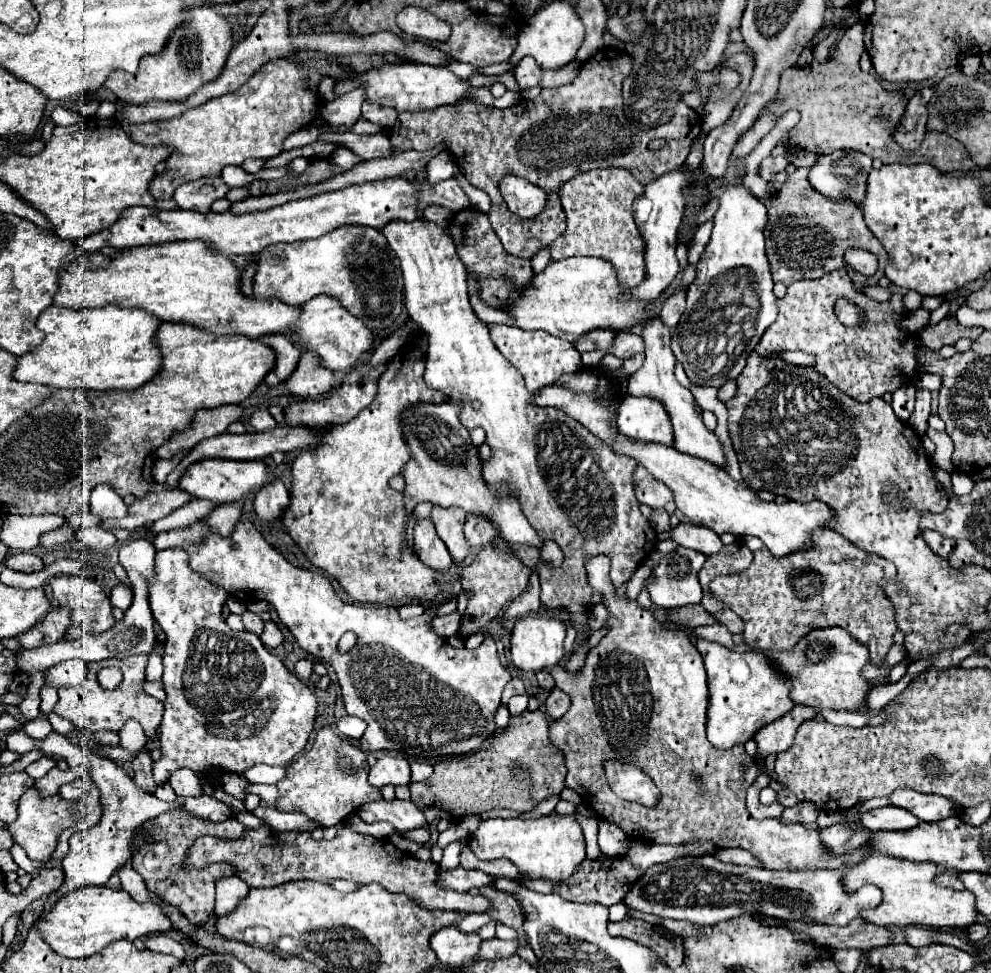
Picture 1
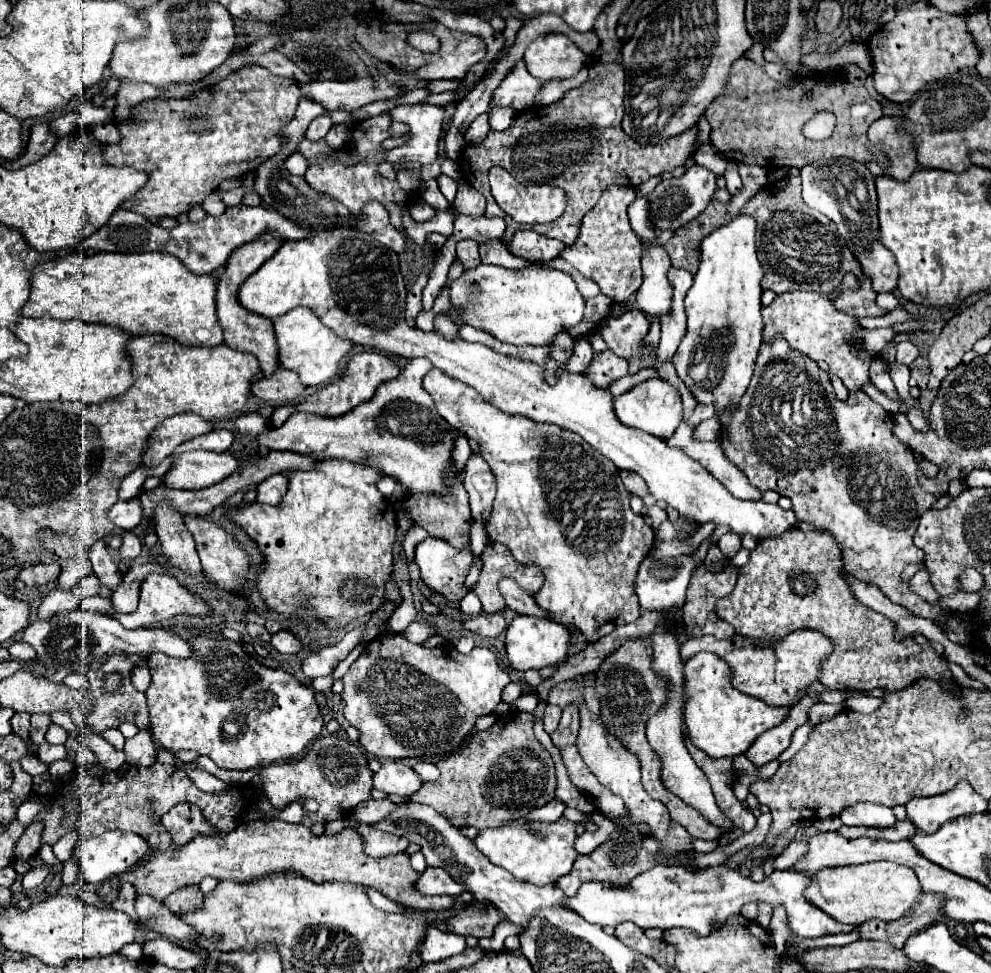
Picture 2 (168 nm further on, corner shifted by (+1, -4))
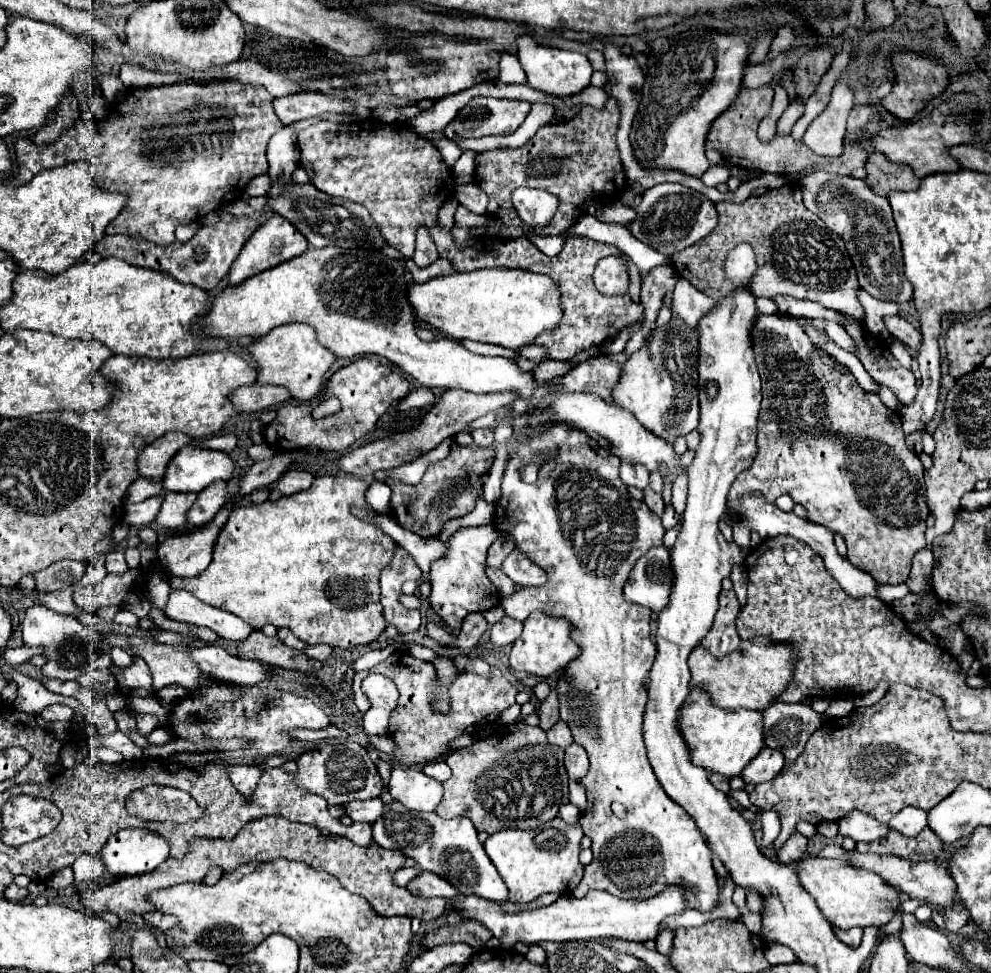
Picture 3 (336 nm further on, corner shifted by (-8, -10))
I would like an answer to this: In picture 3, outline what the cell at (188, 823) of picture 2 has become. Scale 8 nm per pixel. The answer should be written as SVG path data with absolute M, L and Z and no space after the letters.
M147 785L145 789L133 791L127 797L127 811L149 821L171 823L187 823L203 815L201 807L197 805L197 801L193 801L189 793L165 785Z

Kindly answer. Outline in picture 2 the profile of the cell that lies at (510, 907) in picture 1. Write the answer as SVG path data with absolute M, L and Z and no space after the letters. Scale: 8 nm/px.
M474 901L460 909L454 917L448 919L448 931L456 935L474 935L474 937L492 937L494 929L502 921L500 911L488 901Z

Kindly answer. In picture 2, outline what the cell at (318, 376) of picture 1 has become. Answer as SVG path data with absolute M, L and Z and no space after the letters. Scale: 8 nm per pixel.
M280 367L270 379L258 379L252 385L252 393L258 395L264 401L282 405L282 403L290 403L292 399L302 397L306 391L306 387L300 383L298 375L294 371L288 371L284 367Z

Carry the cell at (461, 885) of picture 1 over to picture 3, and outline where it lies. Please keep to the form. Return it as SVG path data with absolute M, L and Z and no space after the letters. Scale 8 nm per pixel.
M421 871L417 877L413 877L407 883L407 889L413 895L419 897L445 897L445 899L453 899L457 897L457 889L453 889L453 885L449 885L449 881L445 881L439 875L433 875L429 871Z

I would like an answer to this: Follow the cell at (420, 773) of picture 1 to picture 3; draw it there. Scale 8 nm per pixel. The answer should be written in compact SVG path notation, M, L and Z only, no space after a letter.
M435 759L435 761L425 763L423 773L429 775L429 777L433 777L433 779L437 779L437 781L441 781L441 783L451 777L451 769L449 769L449 765L445 763L445 759Z

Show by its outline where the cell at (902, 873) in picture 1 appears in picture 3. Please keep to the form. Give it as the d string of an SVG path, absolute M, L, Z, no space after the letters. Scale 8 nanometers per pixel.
M807 857L797 863L795 871L803 889L817 901L819 911L837 929L885 925L893 917L893 907L901 901L901 895L893 887L885 885L877 873L853 867L843 859Z

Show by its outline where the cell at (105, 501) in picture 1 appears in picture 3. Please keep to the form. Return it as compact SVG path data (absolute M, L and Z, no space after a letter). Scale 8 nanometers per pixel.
M161 491L159 495L155 497L149 497L141 503L127 503L127 513L125 513L125 521L135 527L135 529L141 529L141 527L147 527L159 513L159 507L161 507L161 501L165 497L165 491Z

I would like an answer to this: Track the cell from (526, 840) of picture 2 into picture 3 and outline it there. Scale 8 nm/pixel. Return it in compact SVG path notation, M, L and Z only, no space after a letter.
M561 817L547 821L531 831L501 831L493 833L485 841L485 851L497 867L501 879L509 889L511 903L531 903L543 893L569 895L579 885L583 869L579 863L583 829L579 823L569 825Z

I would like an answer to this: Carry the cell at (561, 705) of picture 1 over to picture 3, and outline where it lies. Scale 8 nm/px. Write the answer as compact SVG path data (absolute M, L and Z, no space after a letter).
M563 721L555 723L555 725L547 731L547 739L549 739L553 745L561 747L561 749L565 749L565 747L569 747L569 745L573 743L571 731L569 731L569 727L567 727Z

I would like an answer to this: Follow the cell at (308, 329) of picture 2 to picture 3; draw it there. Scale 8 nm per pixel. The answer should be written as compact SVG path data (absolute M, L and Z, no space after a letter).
M289 323L271 329L249 345L249 353L257 363L257 383L281 385L289 389L289 395L297 401L311 401L321 391L323 375L337 359L329 349L319 345L313 327L305 323Z

